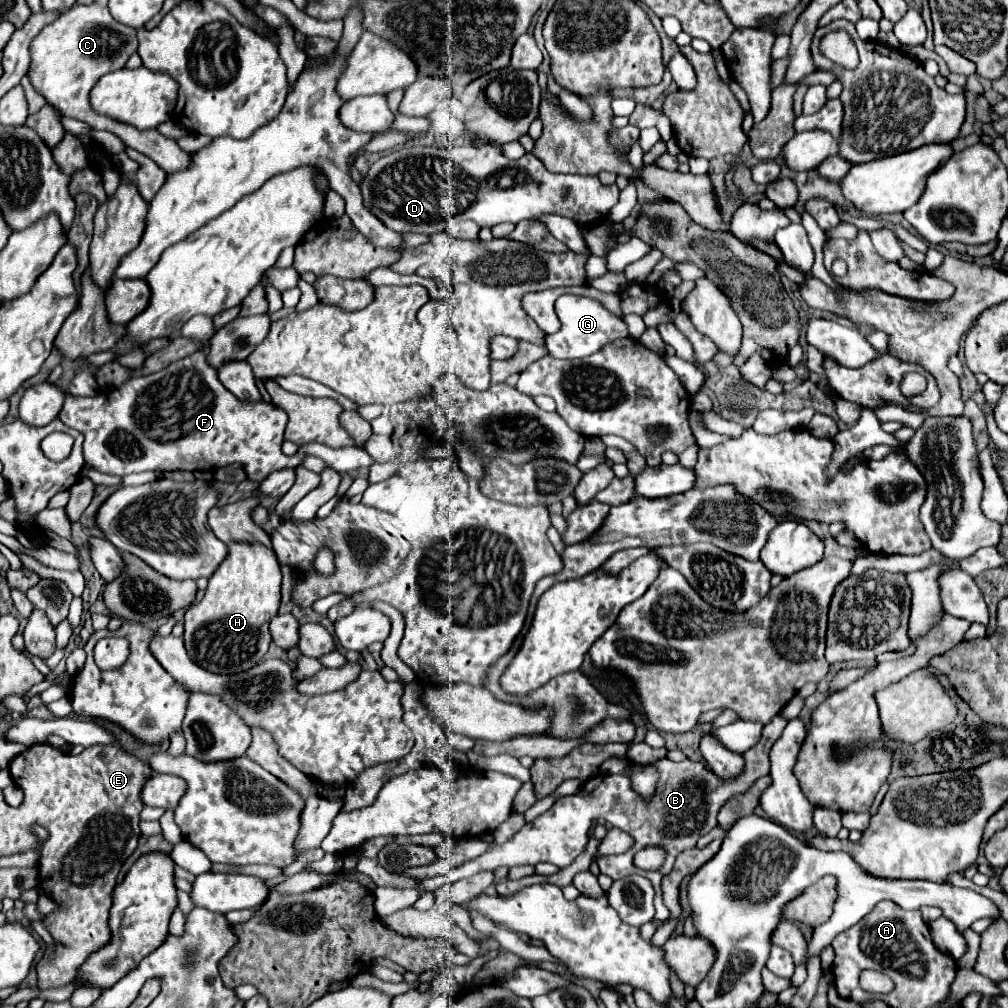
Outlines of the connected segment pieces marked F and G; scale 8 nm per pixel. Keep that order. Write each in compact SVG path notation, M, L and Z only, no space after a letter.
M202 350L168 364L156 374L132 378L120 388L96 396L72 396L66 392L58 418L84 434L86 462L98 472L116 476L146 470L214 472L236 462L242 464L248 480L260 482L278 468L302 464L306 455L320 457L338 472L370 468L374 462L366 448L330 448L317 442L300 446L297 453L287 456L282 452L282 442L288 414L264 398L256 404L238 400L222 386L216 368L206 362Z
M560 296L556 302L556 314L562 322L562 328L556 334L546 336L548 354L556 358L584 358L598 352L604 344L610 344L616 338L630 338L626 322L622 318L616 318L616 314L612 314L600 300L588 296Z

